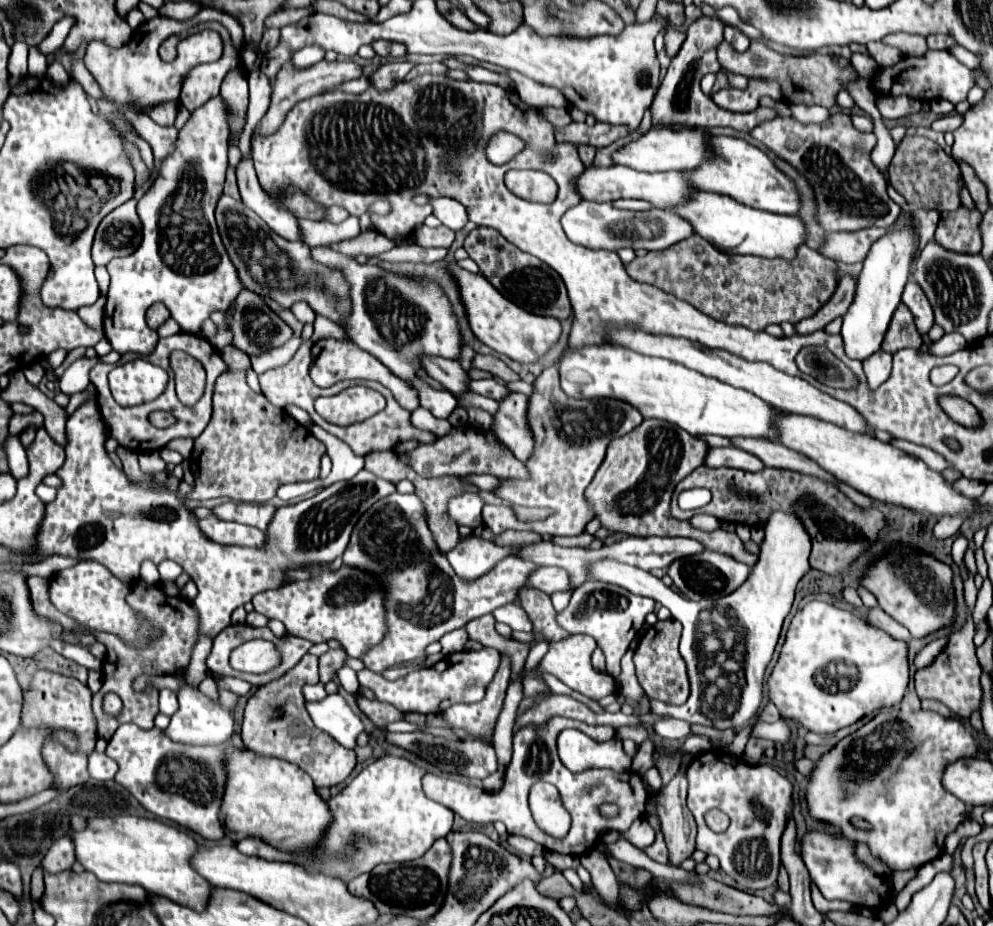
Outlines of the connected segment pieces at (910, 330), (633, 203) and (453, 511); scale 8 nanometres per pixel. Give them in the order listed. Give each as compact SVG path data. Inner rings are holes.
M898 306L894 312L894 318L890 322L890 328L884 336L882 350L894 354L902 348L916 348L918 350L920 346L922 346L922 336L916 330L910 310L906 306Z
M614 200L612 204L622 210L648 210L648 208L652 208L652 204L646 200Z
M468 492L468 494L452 498L448 504L448 512L458 524L476 528L482 524L482 506L484 502L476 494Z

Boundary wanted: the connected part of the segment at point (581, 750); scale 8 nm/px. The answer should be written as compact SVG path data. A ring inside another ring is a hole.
M564 730L558 736L558 754L562 764L572 772L586 768L610 768L614 772L628 772L632 758L624 752L620 738L608 742L594 742L578 730Z

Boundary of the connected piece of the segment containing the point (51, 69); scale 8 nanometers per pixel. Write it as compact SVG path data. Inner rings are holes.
M54 60L50 66L48 66L48 76L56 82L56 84L66 84L70 80L68 72L64 70L62 64L58 64L58 60Z

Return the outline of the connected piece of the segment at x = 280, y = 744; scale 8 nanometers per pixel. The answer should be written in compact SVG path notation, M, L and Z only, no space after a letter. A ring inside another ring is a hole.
M306 654L292 670L288 670L282 678L272 680L260 686L248 700L242 722L242 742L248 750L258 754L284 758L288 762L298 764L310 778L316 788L330 788L344 782L352 768L356 766L354 750L344 748L326 732L318 732L314 724L310 724L310 716L306 716L306 700L302 696L304 684L318 682L318 656Z

